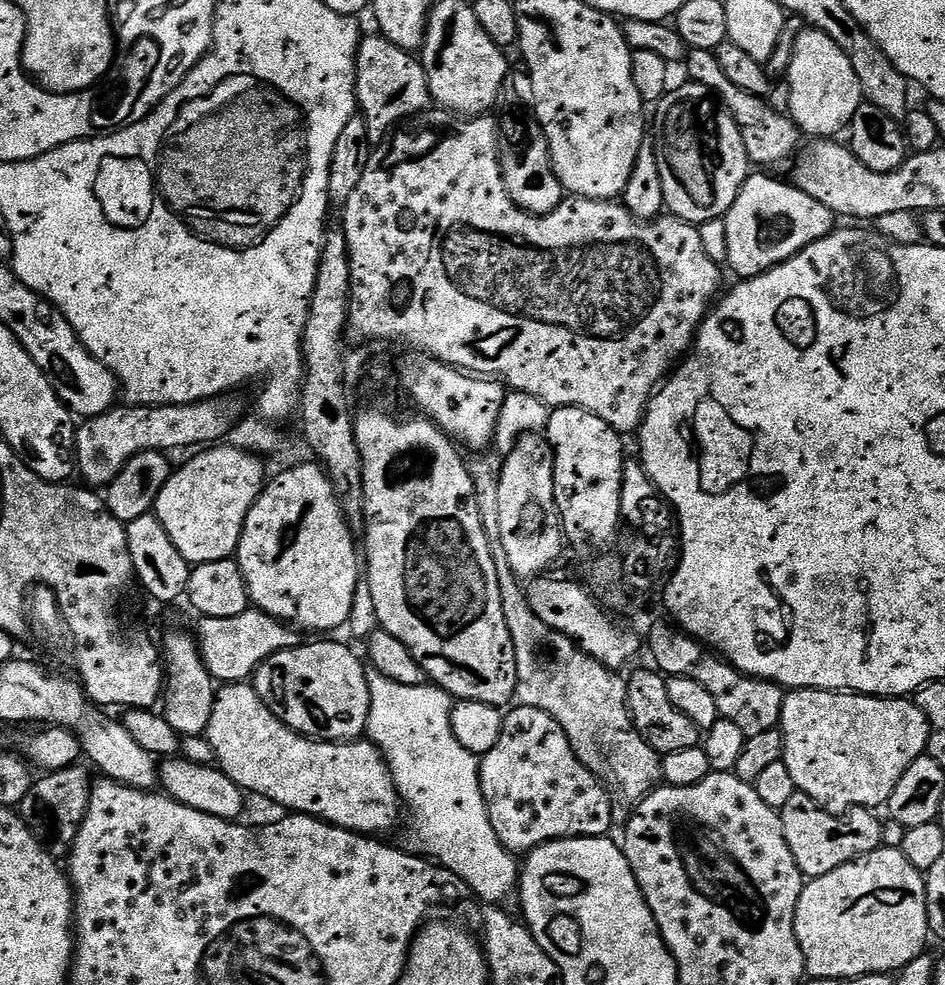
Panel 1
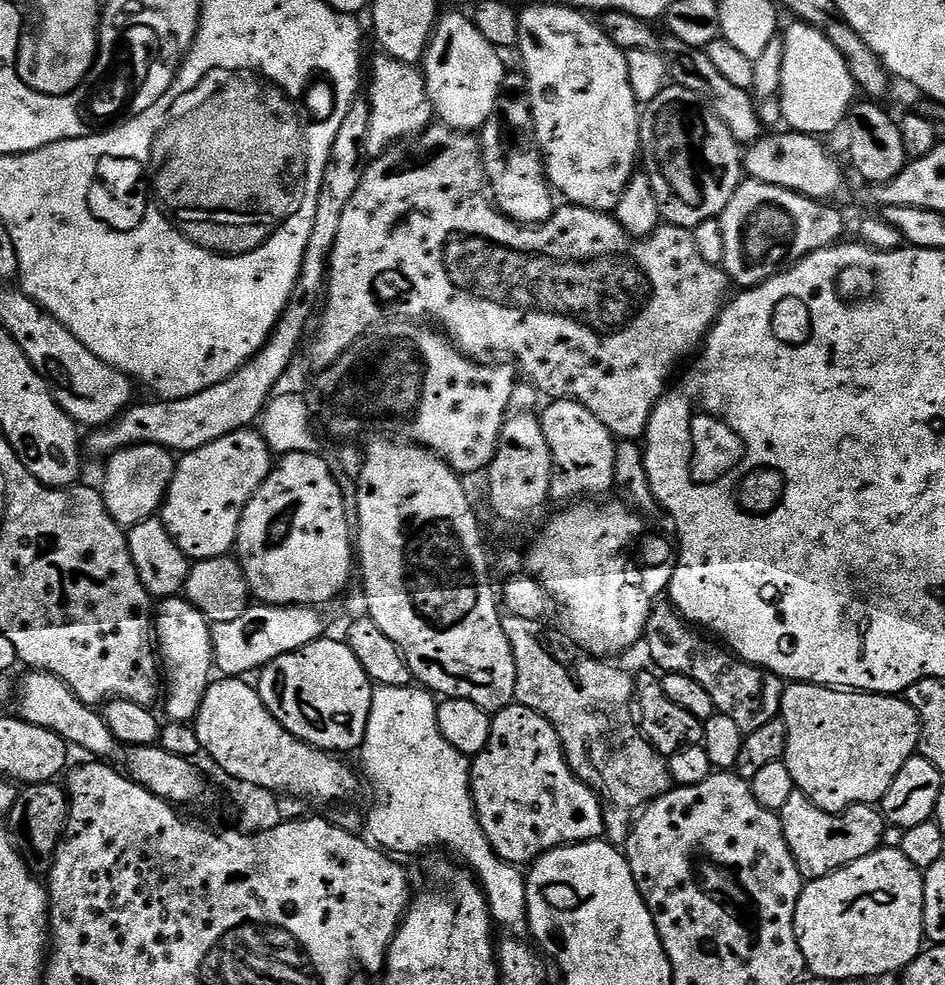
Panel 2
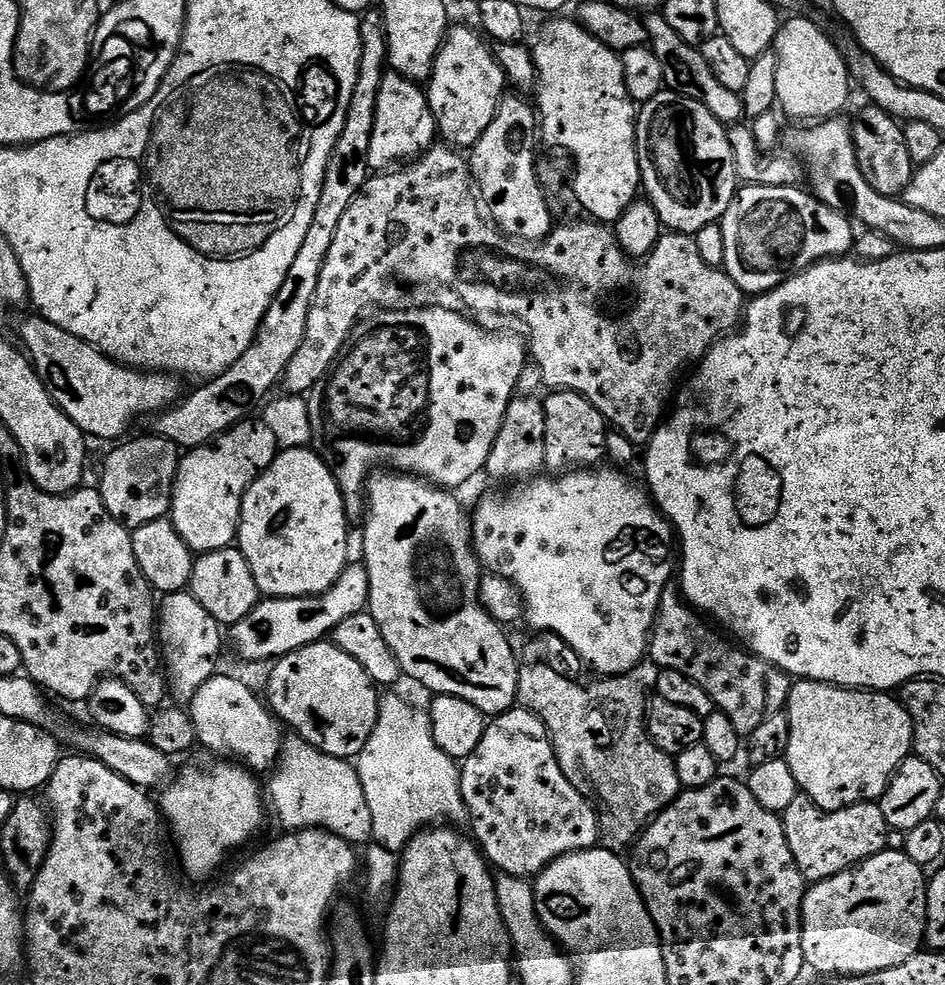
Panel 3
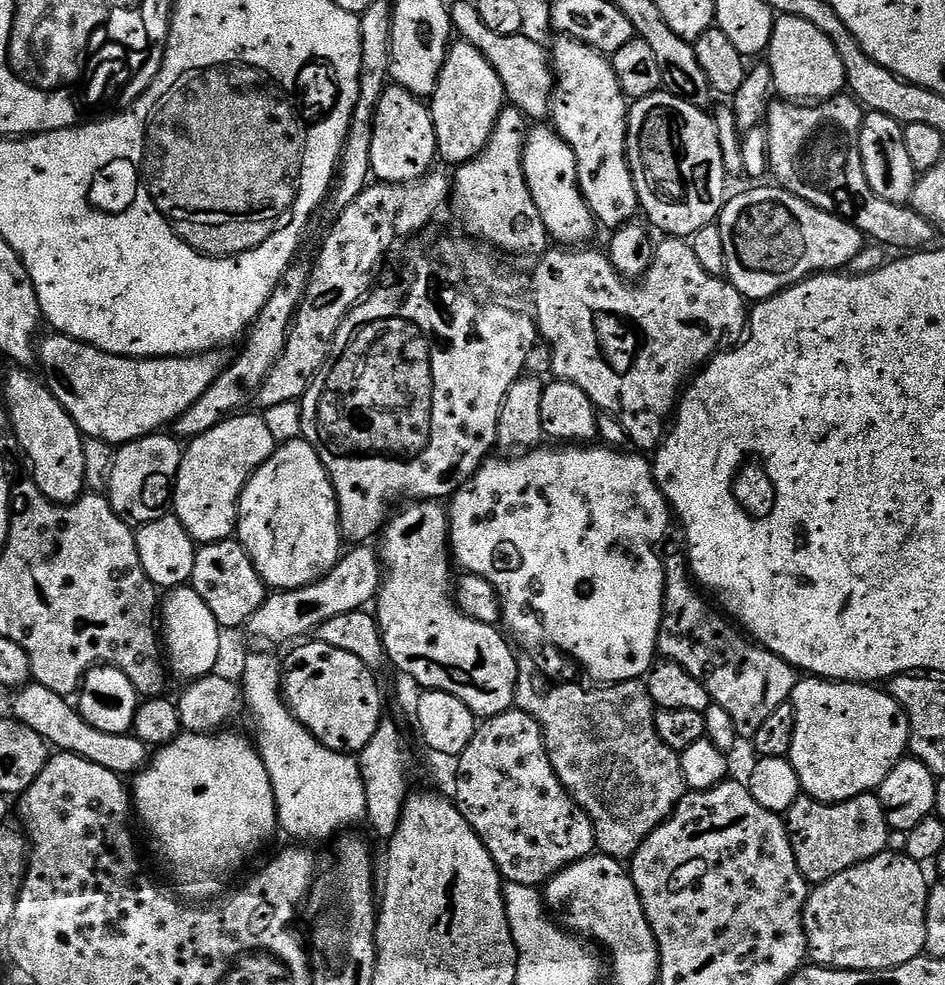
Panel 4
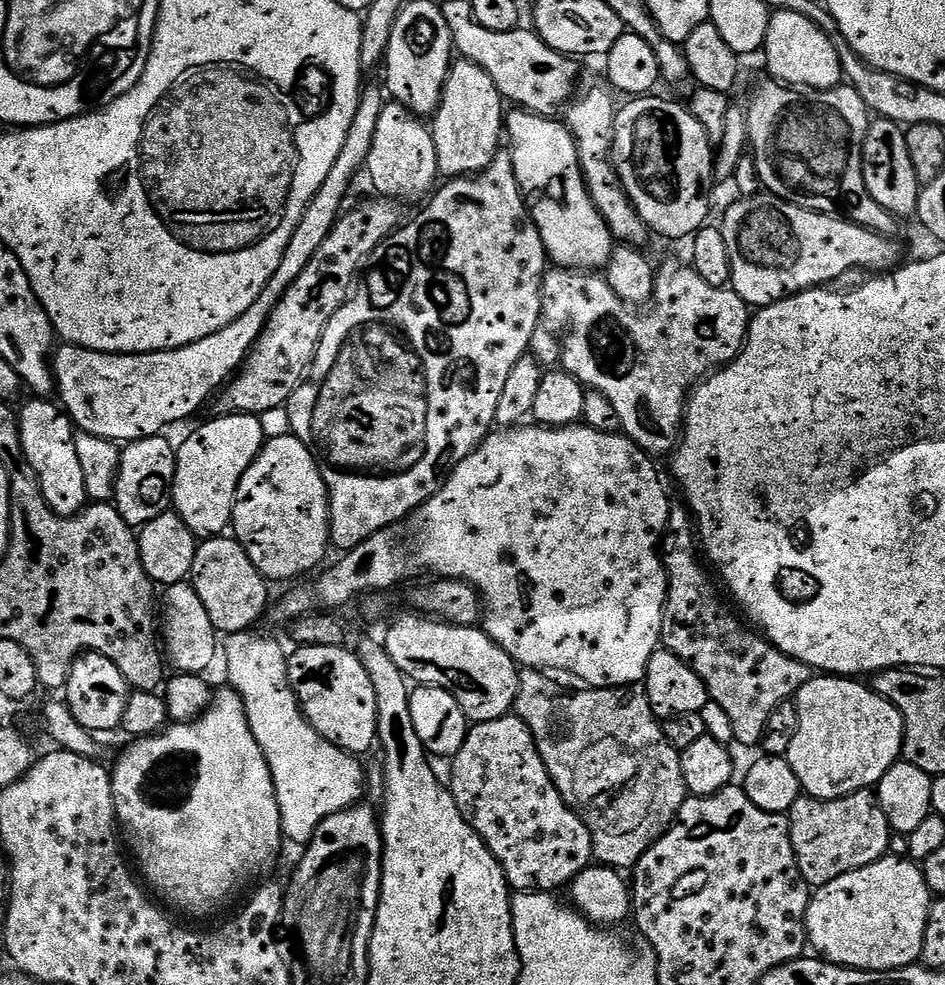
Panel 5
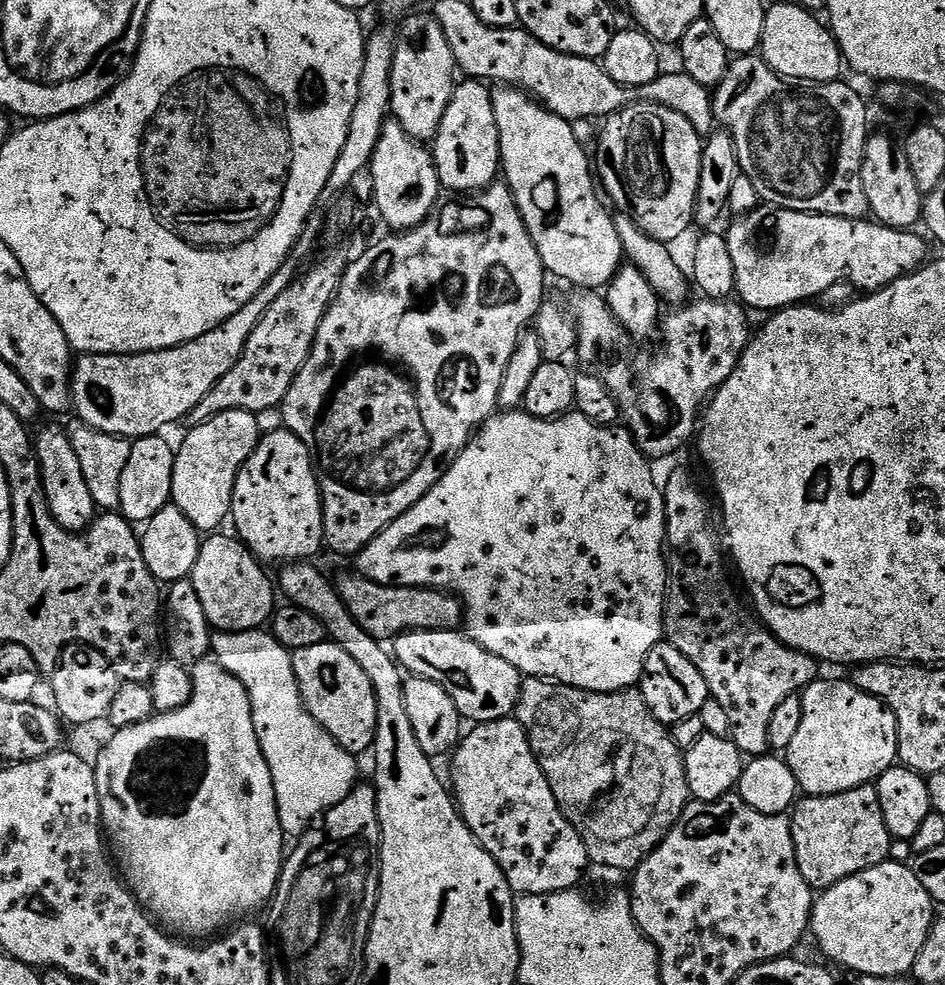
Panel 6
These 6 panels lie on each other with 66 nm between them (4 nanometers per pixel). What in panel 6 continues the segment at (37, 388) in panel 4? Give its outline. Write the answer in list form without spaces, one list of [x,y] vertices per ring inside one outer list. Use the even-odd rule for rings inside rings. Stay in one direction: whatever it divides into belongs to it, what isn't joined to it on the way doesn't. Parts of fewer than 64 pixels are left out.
[[[44,428],[34,440],[36,461],[40,463],[40,477],[44,483],[44,493],[50,514],[58,526],[67,532],[83,532],[92,525],[98,515],[94,498],[90,496],[89,487],[86,486],[85,475],[82,474],[78,455],[74,454],[71,440],[67,431],[60,428]]]

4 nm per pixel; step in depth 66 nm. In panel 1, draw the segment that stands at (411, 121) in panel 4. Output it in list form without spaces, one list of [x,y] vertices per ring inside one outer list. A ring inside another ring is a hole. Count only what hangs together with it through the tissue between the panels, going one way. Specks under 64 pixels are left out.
[[[365,35],[356,55],[356,103],[359,115],[368,123],[369,141],[385,139],[401,122],[429,107],[428,79],[423,63],[382,35]]]

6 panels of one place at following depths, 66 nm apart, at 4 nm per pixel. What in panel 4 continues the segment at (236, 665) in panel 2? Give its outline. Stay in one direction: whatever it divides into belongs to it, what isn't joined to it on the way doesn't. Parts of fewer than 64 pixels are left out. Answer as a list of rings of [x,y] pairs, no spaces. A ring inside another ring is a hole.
[[[356,546],[353,547],[351,550],[348,550],[352,552],[345,551],[343,555],[341,555],[341,558],[337,562],[337,564],[334,565],[334,567],[330,569],[330,571],[327,572],[321,580],[315,580],[315,582],[313,582],[313,584],[311,584],[310,586],[306,586],[305,588],[293,588],[291,590],[273,591],[271,595],[269,595],[267,599],[265,599],[263,606],[261,606],[261,608],[256,611],[256,613],[252,615],[251,618],[248,619],[248,623],[246,625],[246,632],[249,632],[249,634],[252,636],[257,636],[257,638],[260,640],[265,640],[265,642],[268,644],[284,644],[287,642],[287,640],[297,639],[296,641],[299,641],[301,638],[304,638],[299,638],[299,636],[304,636],[307,634],[307,632],[308,635],[315,633],[316,629],[322,626],[322,622],[326,622],[327,620],[329,620],[330,618],[334,618],[338,614],[350,614],[351,612],[358,612],[367,609],[369,605],[371,605],[373,601],[375,601],[376,594],[380,591],[380,581],[382,579],[382,565],[380,563],[380,557],[378,555],[377,549],[375,547],[368,547],[372,546]]]

